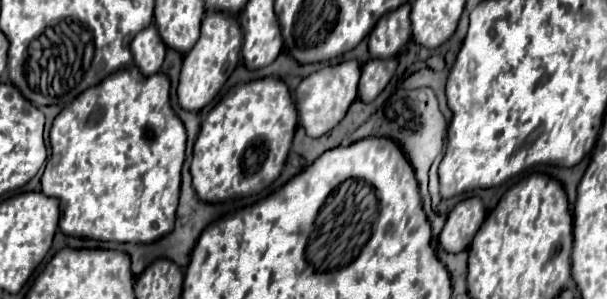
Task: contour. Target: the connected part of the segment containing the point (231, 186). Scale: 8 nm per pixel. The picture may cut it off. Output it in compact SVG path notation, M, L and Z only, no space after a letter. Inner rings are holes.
M261 78L233 86L201 124L193 148L191 176L197 196L217 202L267 188L283 170L297 126L297 110L281 78Z

